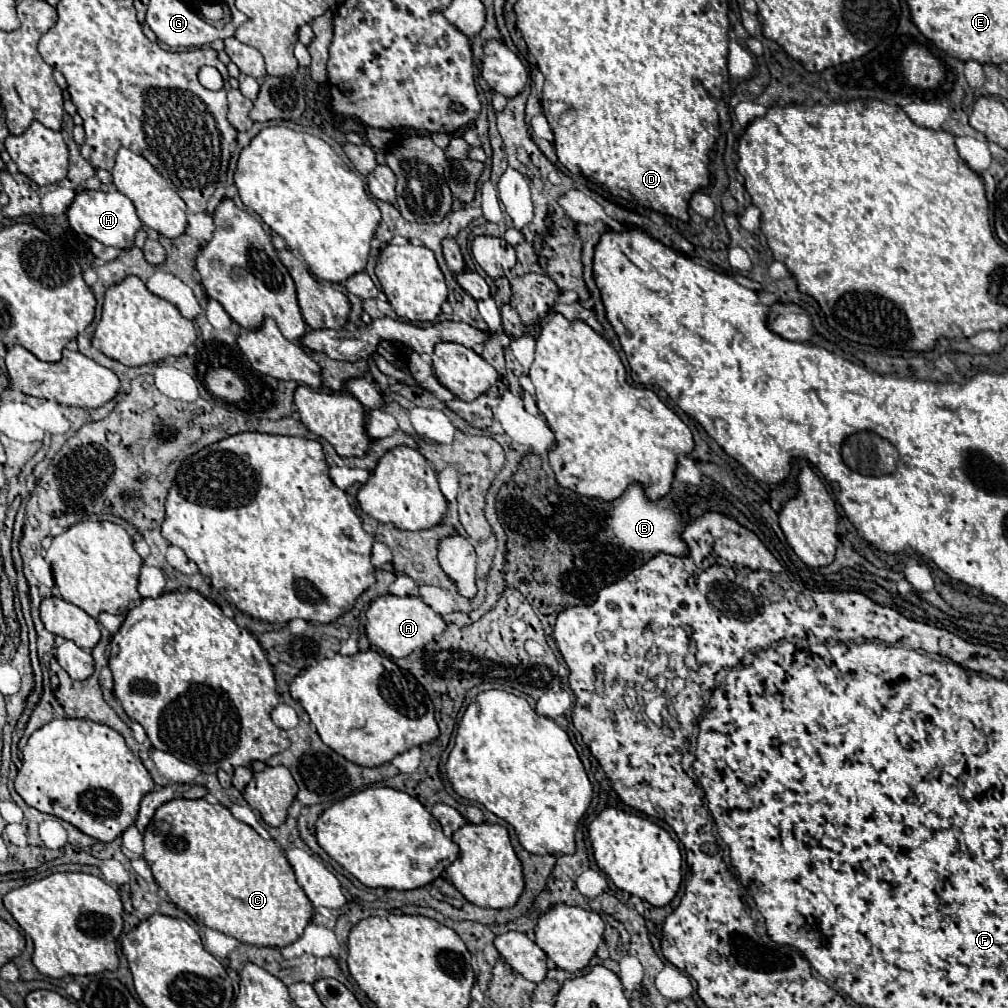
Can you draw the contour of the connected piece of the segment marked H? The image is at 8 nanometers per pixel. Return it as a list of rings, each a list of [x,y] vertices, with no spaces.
[[[111,189],[107,193],[101,191],[79,191],[73,205],[67,211],[67,219],[77,233],[85,233],[103,245],[111,245],[117,249],[129,249],[135,243],[135,233],[143,229],[143,223],[135,211],[135,205],[129,197]]]

